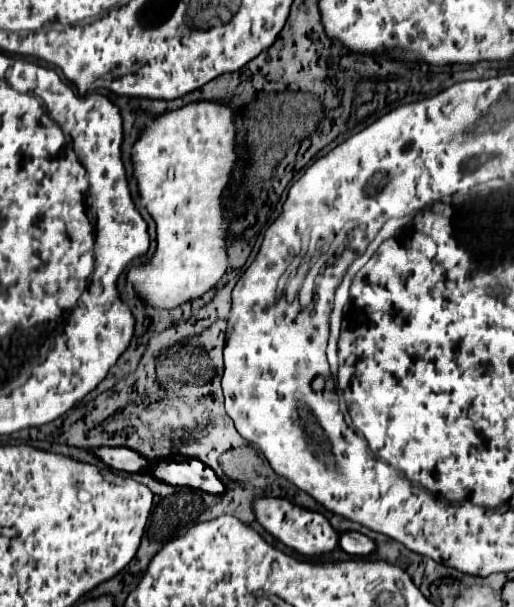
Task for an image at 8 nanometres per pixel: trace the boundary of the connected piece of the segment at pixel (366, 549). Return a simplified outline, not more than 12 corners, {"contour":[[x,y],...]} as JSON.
{"contour":[[343,532],[341,550],[367,556],[375,550],[373,540],[359,532]]}

